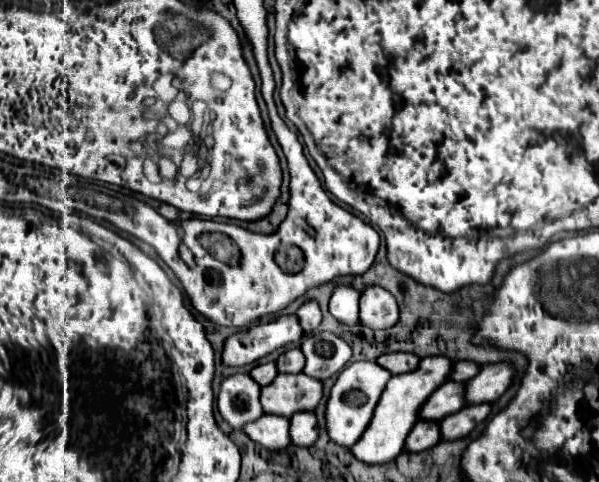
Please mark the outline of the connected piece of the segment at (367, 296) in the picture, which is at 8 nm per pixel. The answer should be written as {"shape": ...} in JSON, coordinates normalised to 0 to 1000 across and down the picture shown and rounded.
{"shape":[[[616,593],[603,606],[599,668],[613,680],[653,680],[666,664],[659,618],[636,593]]]}

